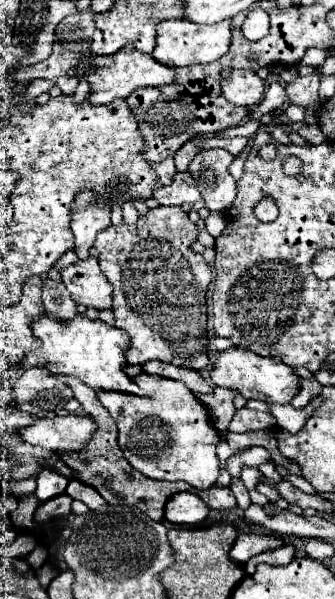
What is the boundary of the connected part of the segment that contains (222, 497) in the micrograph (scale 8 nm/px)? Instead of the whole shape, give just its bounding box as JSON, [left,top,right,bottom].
[52,373,236,521]

